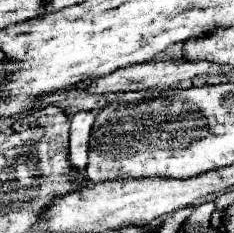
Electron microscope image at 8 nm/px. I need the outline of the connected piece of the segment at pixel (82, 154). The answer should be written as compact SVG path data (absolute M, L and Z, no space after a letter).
M78 111L70 125L70 161L82 173L88 161L90 127L96 119L96 111Z

